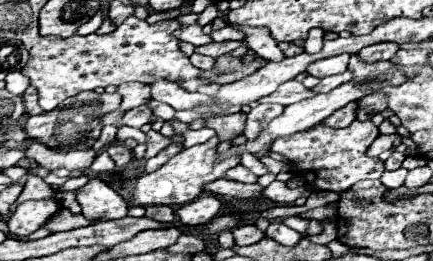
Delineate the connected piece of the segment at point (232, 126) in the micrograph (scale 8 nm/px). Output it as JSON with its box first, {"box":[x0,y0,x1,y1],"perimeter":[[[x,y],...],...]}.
{"box":[204,110,246,142],"perimeter":[[[240,110],[226,116],[208,116],[204,118],[204,122],[206,122],[206,128],[212,128],[218,134],[220,142],[224,142],[224,140],[234,140],[244,132],[246,114]]]}

